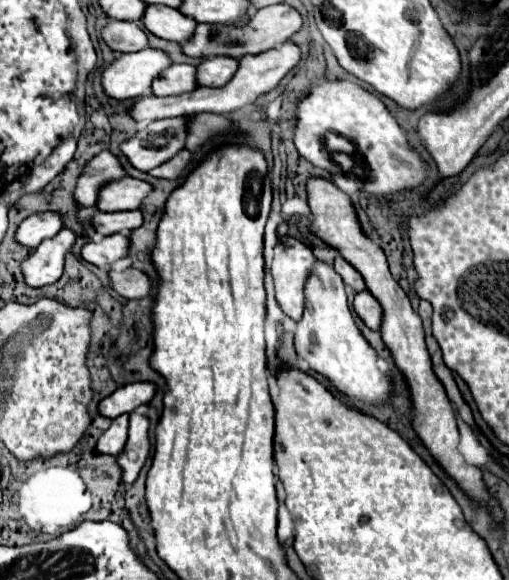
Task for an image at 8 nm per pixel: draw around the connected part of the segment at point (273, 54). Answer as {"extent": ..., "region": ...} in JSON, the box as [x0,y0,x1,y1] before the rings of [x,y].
{"extent":[131,41,301,123],"region":[[[287,41],[269,51],[241,57],[241,67],[237,69],[237,73],[225,87],[197,87],[195,91],[191,91],[187,95],[177,95],[177,97],[155,97],[155,95],[139,97],[135,101],[135,105],[131,107],[131,115],[133,115],[133,119],[137,119],[141,123],[149,123],[155,119],[165,119],[165,117],[177,117],[177,115],[191,115],[191,113],[201,113],[201,111],[227,115],[235,109],[253,105],[257,101],[257,97],[261,97],[261,95],[269,93],[273,87],[277,87],[279,81],[299,63],[299,59],[301,59],[301,49],[295,43]]]}

